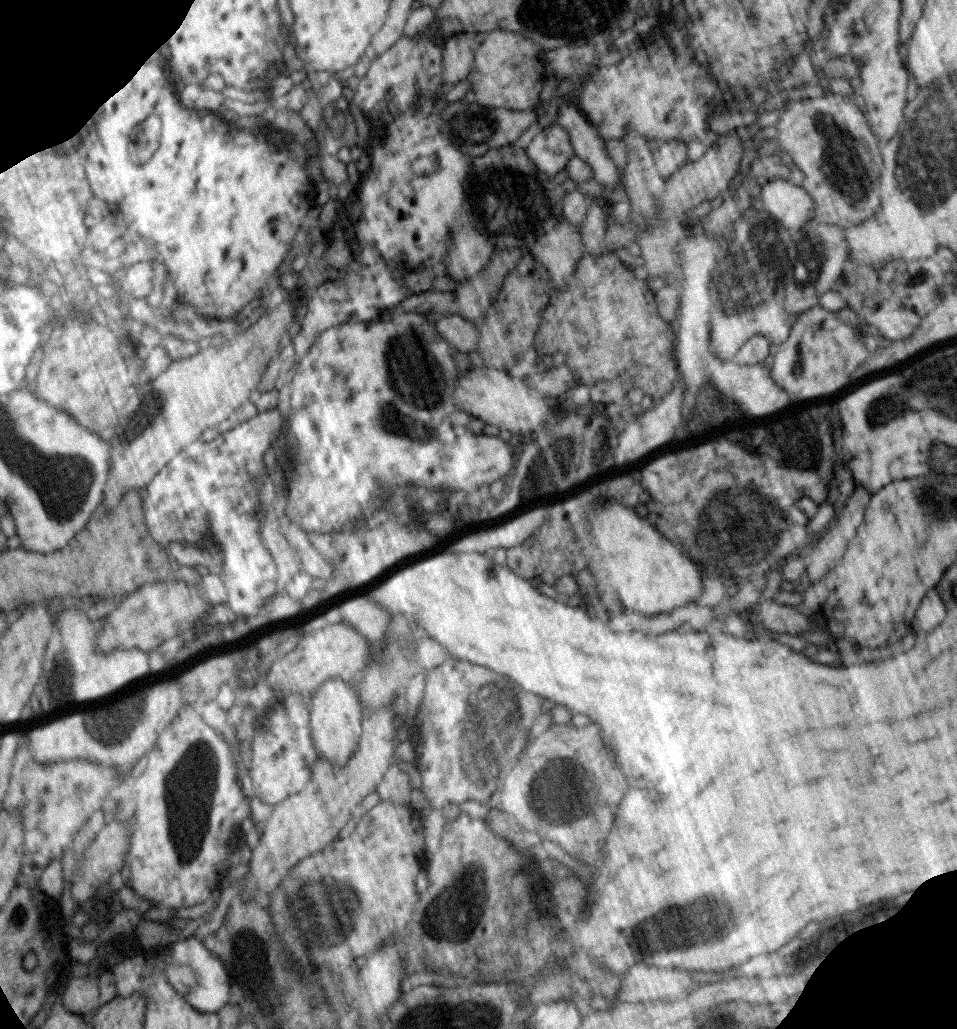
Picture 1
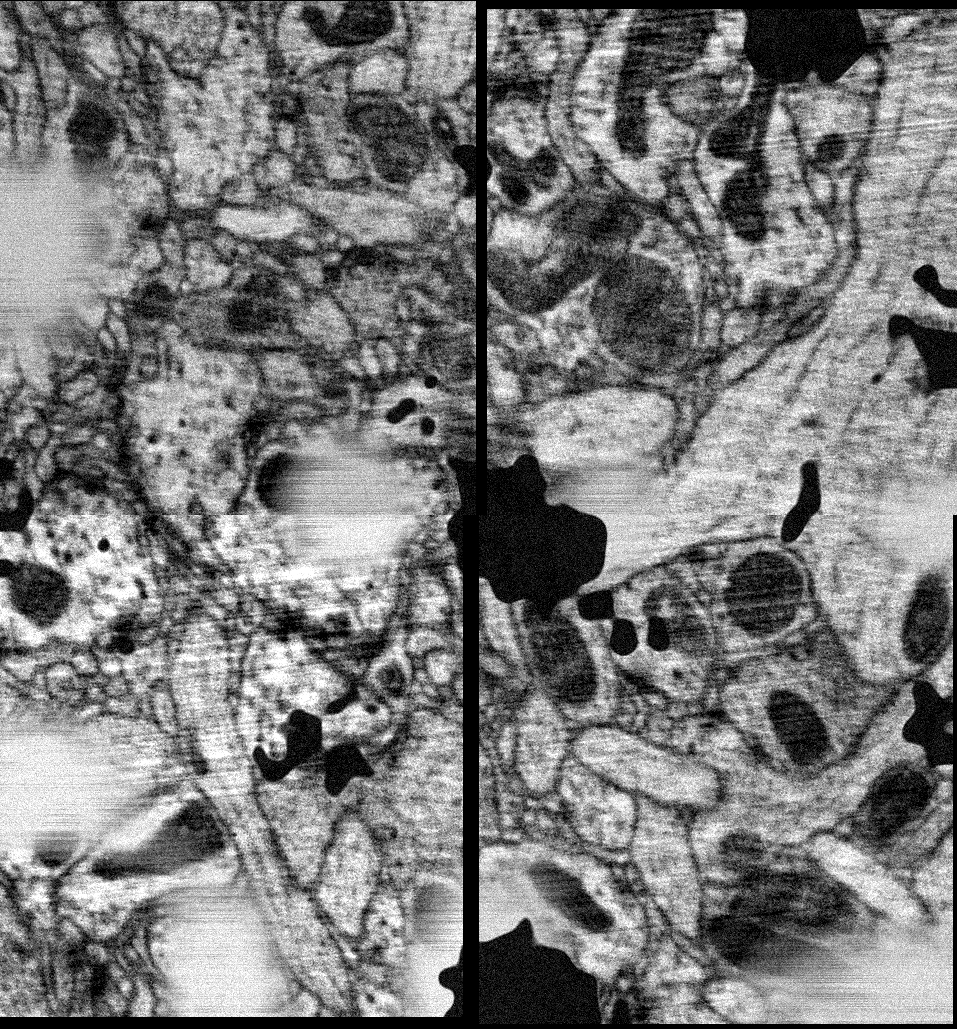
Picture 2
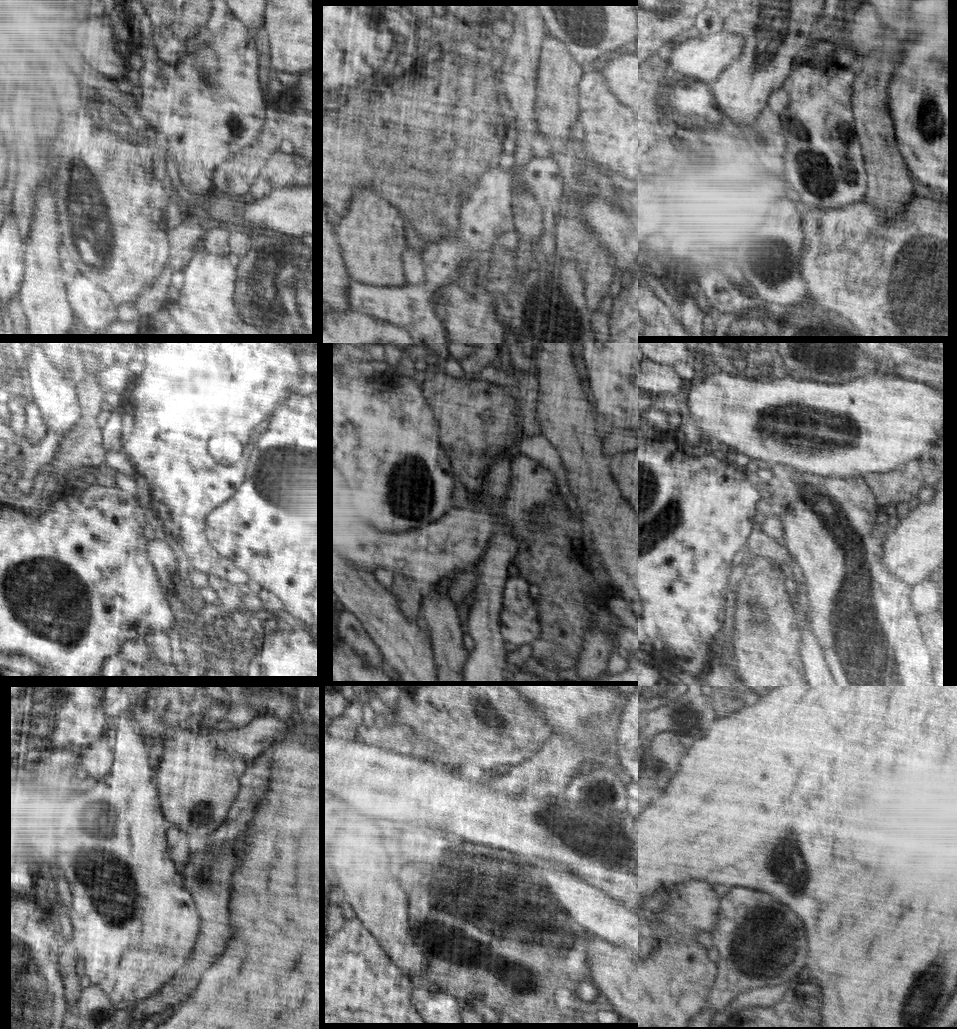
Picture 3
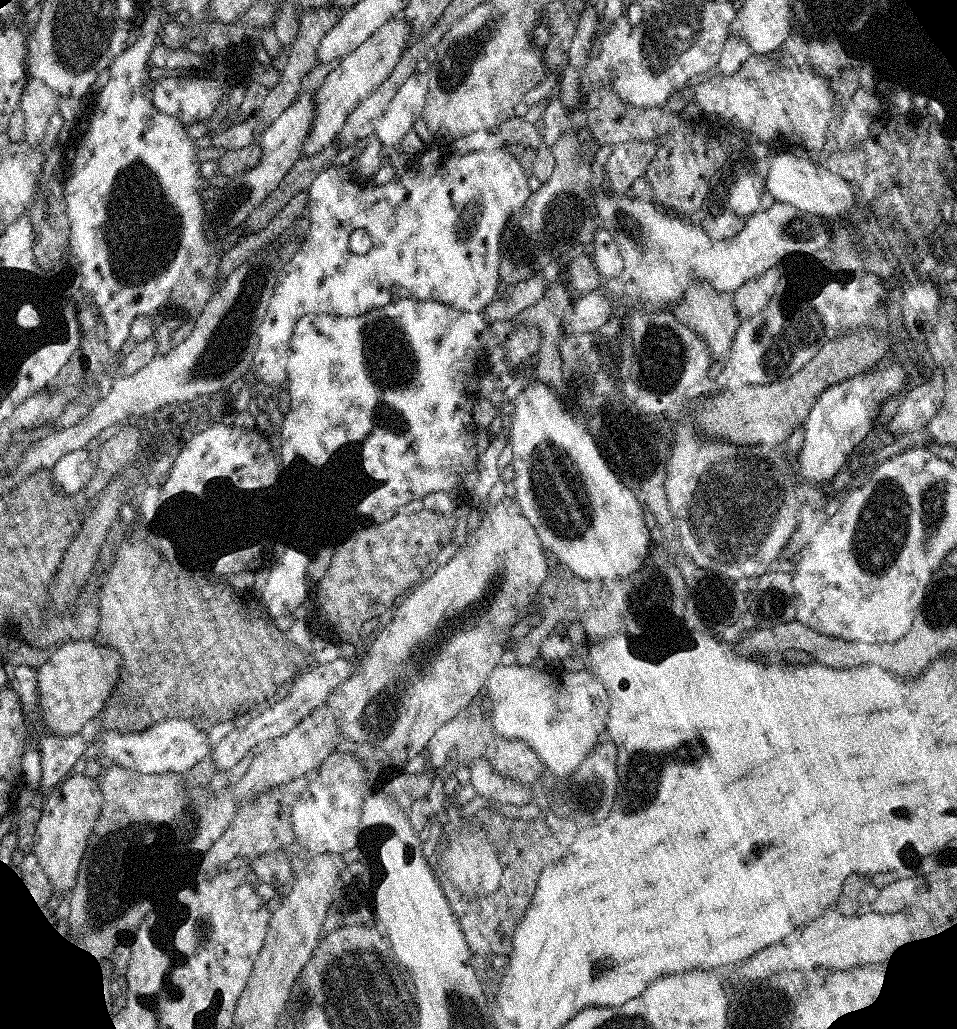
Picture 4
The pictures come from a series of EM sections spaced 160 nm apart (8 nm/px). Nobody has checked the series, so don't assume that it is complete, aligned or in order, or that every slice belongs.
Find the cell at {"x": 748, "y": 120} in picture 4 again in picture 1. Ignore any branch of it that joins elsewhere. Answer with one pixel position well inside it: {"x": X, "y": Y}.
{"x": 830, "y": 141}

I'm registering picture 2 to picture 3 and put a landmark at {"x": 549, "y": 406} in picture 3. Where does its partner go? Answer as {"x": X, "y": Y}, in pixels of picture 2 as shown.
{"x": 200, "y": 743}

